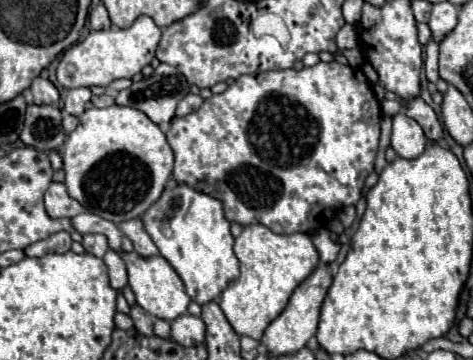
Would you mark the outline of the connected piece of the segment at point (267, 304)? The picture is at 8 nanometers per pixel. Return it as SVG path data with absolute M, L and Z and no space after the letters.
M263 224L245 226L235 238L235 256L239 260L239 278L231 282L219 298L221 310L239 336L261 340L265 328L283 312L291 292L315 270L319 252L307 234L275 234Z

